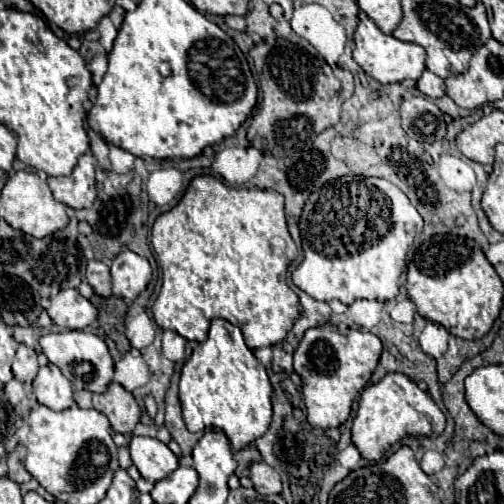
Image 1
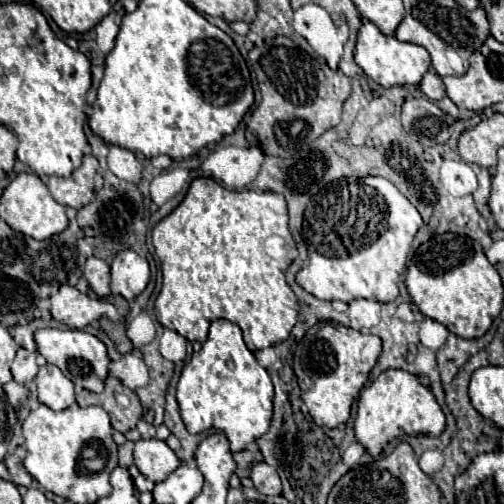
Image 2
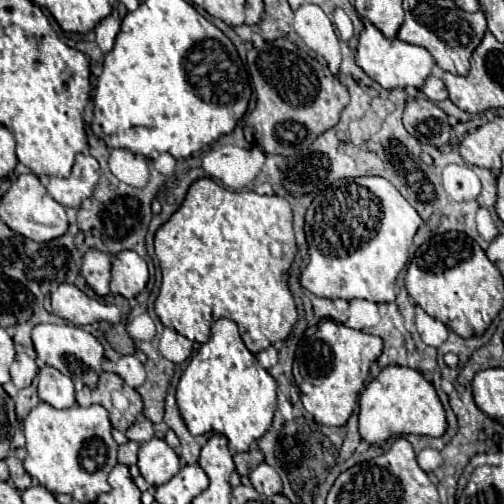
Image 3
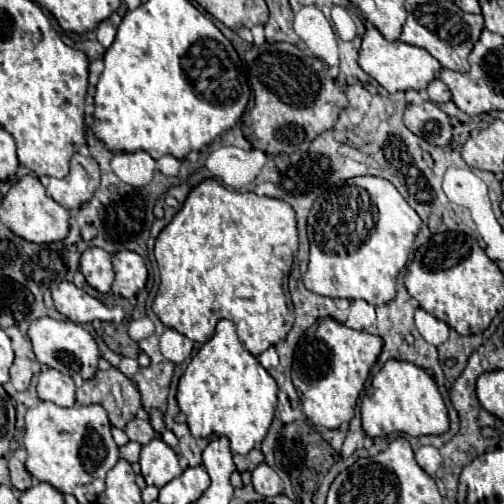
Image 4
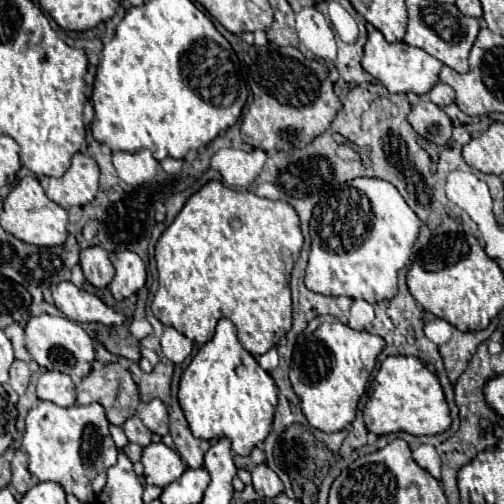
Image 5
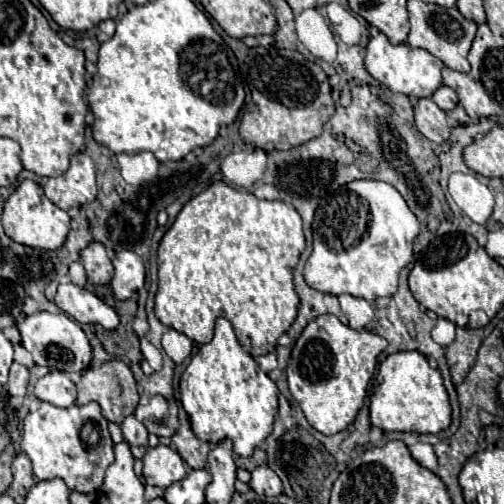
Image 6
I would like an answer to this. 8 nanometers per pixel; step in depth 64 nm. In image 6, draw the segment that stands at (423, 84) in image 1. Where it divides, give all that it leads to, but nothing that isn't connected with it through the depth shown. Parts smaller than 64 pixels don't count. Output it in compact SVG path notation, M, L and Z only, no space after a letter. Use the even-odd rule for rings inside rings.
M440 86L440 88L434 92L432 100L434 100L442 110L452 110L452 108L458 104L458 94L456 94L452 88L448 88L448 86Z

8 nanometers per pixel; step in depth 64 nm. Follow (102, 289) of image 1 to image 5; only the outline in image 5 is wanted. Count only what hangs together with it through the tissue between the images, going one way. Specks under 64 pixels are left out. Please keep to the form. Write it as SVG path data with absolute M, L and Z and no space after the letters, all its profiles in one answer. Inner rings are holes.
M90 246L80 252L80 266L84 270L84 276L90 284L96 288L104 288L112 282L114 266L108 258L108 252L100 246Z

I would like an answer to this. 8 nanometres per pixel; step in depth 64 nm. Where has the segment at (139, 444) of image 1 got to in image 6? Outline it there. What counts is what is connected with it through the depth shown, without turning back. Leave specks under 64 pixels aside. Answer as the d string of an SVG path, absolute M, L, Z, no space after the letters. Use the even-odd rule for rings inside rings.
M158 444L156 448L148 448L142 474L146 484L168 488L172 482L186 478L186 464L176 450Z

